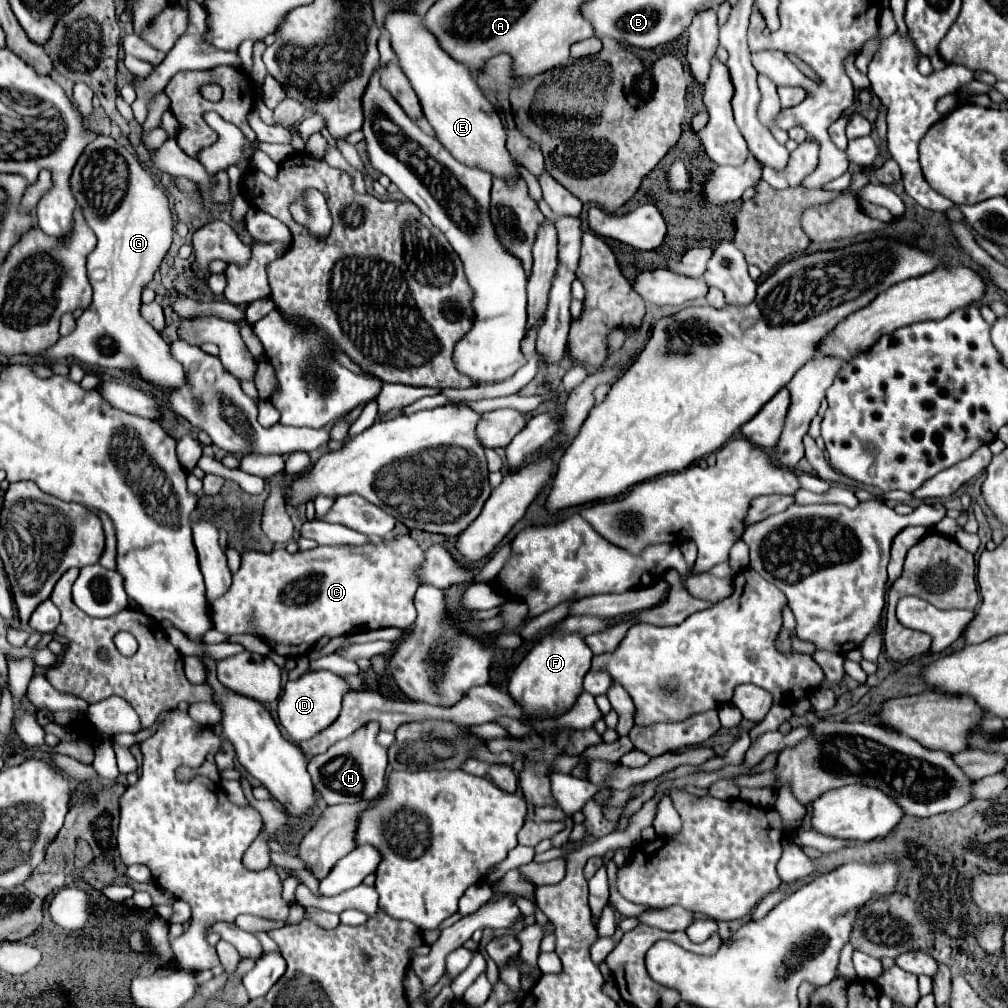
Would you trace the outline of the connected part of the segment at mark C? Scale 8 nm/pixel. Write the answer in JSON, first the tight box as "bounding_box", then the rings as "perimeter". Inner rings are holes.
{"bounding_box":[209,535,425,657],"perimeter":[[[399,535],[393,539],[371,541],[363,547],[317,547],[311,551],[287,553],[273,549],[271,553],[243,551],[241,567],[233,573],[233,583],[219,599],[209,605],[213,629],[225,635],[249,633],[255,635],[283,657],[303,657],[313,649],[321,637],[343,637],[353,631],[371,631],[381,627],[409,629],[417,617],[413,595],[421,585],[419,567],[425,561],[423,549],[409,537]]]}

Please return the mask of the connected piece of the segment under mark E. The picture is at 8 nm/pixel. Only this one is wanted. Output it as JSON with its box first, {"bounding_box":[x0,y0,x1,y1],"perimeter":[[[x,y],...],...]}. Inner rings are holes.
{"bounding_box":[385,11,519,181],"perimeter":[[[397,11],[397,15],[389,15],[389,19],[385,19],[385,31],[391,35],[391,49],[417,93],[423,115],[433,127],[437,141],[441,141],[441,145],[465,165],[479,167],[505,181],[513,181],[515,175],[519,175],[515,169],[517,161],[505,147],[503,123],[499,113],[477,87],[469,69],[441,49],[437,37],[423,25],[423,17],[419,15]]]}

